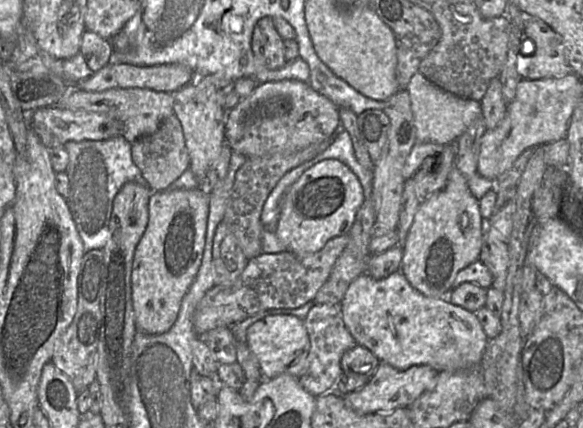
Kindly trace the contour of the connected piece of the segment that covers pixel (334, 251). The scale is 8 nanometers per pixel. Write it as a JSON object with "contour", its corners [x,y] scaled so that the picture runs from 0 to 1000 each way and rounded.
{"contour":[[[597,547],[573,554],[544,591],[511,596],[489,586],[448,593],[425,610],[419,633],[395,666],[369,666],[343,701],[333,729],[336,778],[345,787],[372,764],[396,764],[425,741],[463,722],[508,722],[537,706],[566,636],[599,570]]]}

